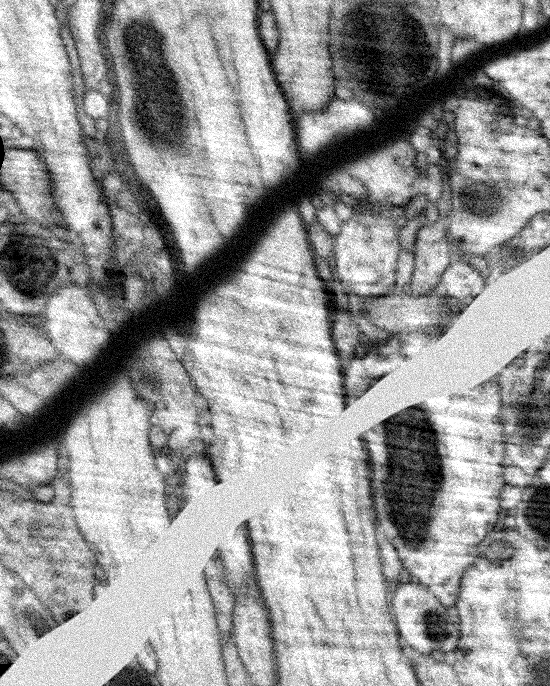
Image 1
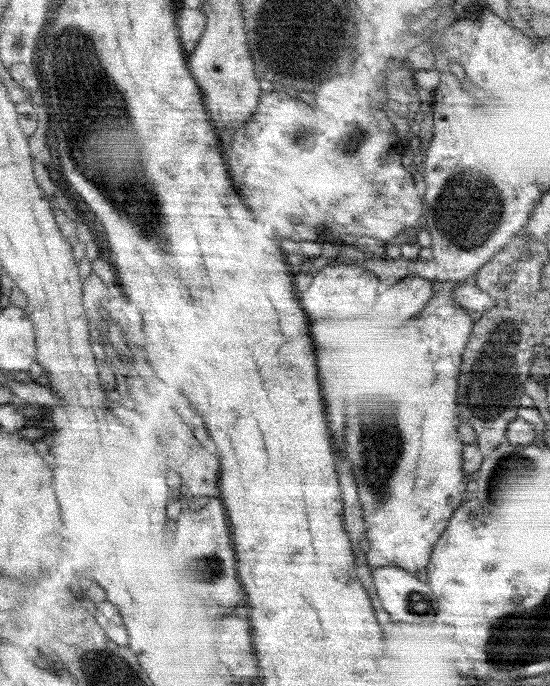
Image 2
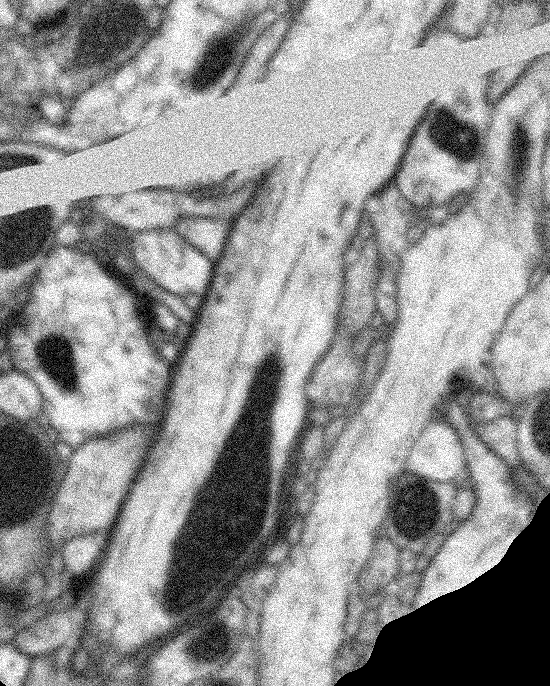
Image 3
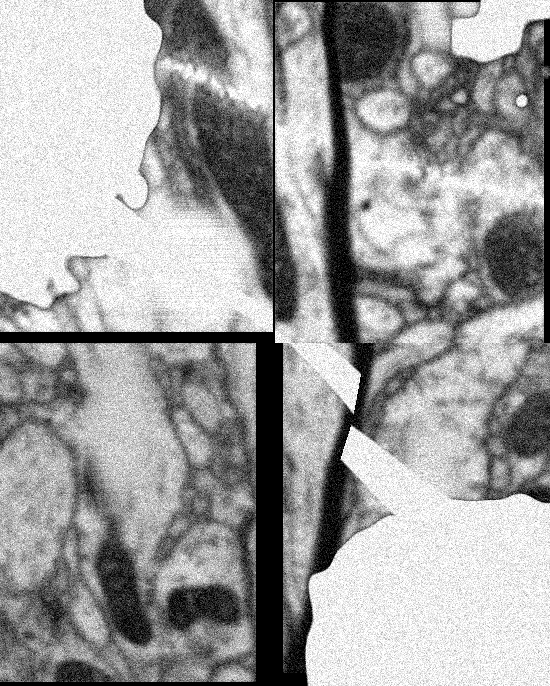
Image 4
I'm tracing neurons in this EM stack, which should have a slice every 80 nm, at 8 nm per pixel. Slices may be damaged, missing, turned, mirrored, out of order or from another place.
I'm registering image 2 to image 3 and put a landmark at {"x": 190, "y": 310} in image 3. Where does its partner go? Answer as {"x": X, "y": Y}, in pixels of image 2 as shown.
{"x": 293, "y": 273}

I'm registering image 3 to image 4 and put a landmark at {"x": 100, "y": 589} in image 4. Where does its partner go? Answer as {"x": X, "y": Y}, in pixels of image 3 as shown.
{"x": 531, "y": 209}

